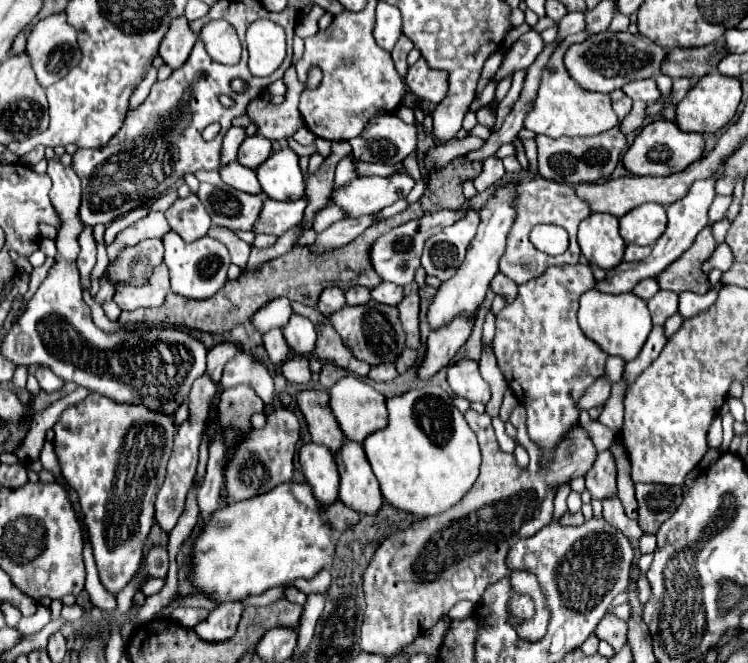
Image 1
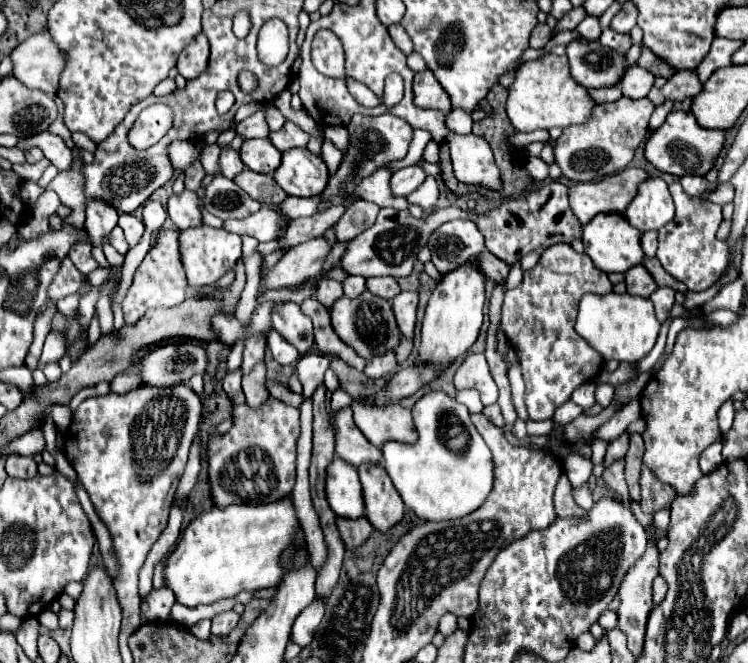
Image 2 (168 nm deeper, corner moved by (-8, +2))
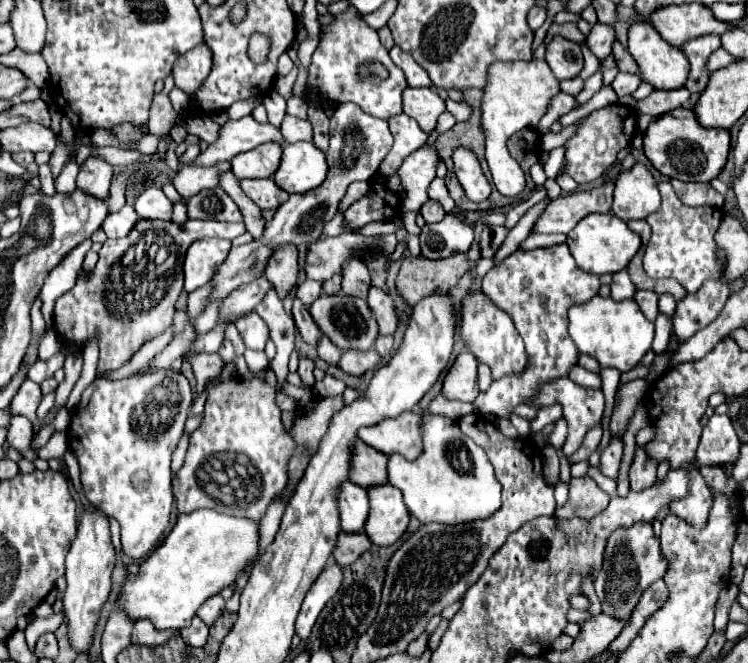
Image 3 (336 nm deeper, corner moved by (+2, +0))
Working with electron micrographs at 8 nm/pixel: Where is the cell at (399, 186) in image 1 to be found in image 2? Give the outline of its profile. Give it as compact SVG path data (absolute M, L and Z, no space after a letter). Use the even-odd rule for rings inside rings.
M414 164L408 168L402 168L398 172L394 172L392 180L390 180L390 188L394 196L408 196L410 192L414 192L424 180L426 180L426 172L422 166Z

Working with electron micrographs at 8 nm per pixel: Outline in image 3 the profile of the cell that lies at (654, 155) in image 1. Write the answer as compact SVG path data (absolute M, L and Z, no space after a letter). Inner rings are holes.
M676 108L666 112L650 122L648 130L644 132L644 154L652 162L652 166L676 180L686 182L710 182L720 174L730 150L730 132L728 130L708 130L702 128L692 110Z

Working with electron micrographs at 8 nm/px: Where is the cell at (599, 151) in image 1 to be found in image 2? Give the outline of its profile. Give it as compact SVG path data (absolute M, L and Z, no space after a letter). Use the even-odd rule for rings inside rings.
M622 96L610 104L596 104L594 118L590 118L590 122L584 122L582 126L568 126L562 138L558 138L554 156L556 164L562 168L562 176L570 178L572 182L594 182L624 170L634 158L638 144L646 140L652 112L654 104L648 98L630 100Z

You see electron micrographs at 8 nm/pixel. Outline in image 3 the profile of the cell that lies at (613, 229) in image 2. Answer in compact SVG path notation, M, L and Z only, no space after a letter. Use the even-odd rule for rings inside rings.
M590 214L588 218L582 218L576 228L568 234L566 240L576 264L580 270L584 272L592 272L592 274L614 274L620 272L628 266L628 262L632 260L632 256L640 250L640 238L628 228L626 222L622 222L620 218L612 216L612 214Z

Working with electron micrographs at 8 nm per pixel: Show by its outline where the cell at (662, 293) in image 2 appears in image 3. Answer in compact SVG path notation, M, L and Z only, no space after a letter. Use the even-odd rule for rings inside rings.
M638 290L636 296L634 296L634 300L642 308L644 316L654 322L656 316L658 316L658 294L652 292L652 290Z

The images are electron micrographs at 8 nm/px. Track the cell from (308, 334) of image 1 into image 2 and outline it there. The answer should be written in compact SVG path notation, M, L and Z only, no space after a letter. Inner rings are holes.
M294 302L274 304L272 328L278 330L300 354L306 354L314 344L312 322Z

